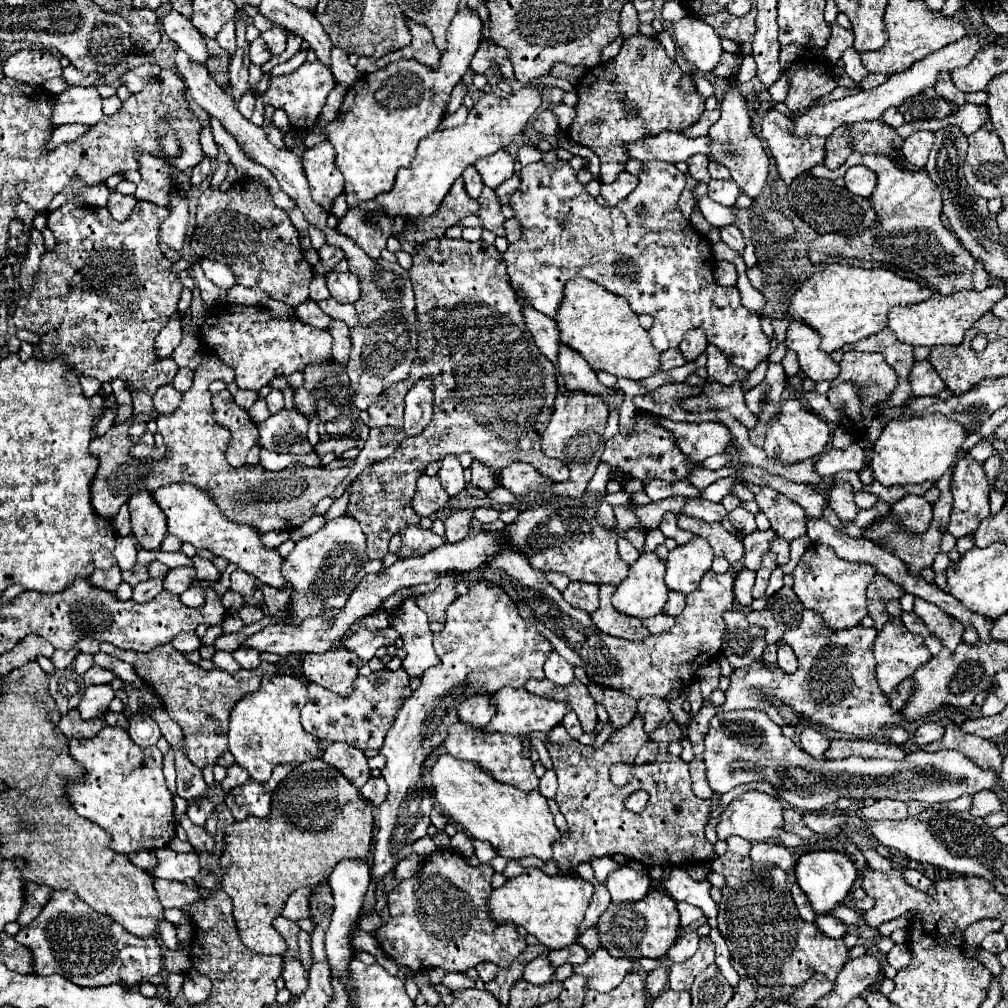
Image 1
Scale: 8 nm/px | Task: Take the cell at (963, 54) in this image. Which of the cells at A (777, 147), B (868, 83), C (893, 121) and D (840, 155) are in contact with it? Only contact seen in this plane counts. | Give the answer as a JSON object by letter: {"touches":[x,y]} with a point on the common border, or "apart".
{"A":{"touches":[807,134]},"B":{"touches":[877,86]},"C":{"touches":[886,109]},"D":{"touches":[837,127]}}

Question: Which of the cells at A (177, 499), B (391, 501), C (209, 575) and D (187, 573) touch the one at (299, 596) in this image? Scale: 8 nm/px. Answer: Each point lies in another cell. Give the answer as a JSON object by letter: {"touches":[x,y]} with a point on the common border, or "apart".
{"A":{"touches":[281,572]},"B":{"touches":[363,532]},"C":"apart","D":"apart"}

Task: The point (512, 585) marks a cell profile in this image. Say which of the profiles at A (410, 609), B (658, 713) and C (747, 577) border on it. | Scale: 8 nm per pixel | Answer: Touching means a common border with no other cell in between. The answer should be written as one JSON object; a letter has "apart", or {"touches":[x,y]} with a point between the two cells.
{"A":"apart","B":{"touches":[653,695]},"C":{"touches":[733,587]}}

